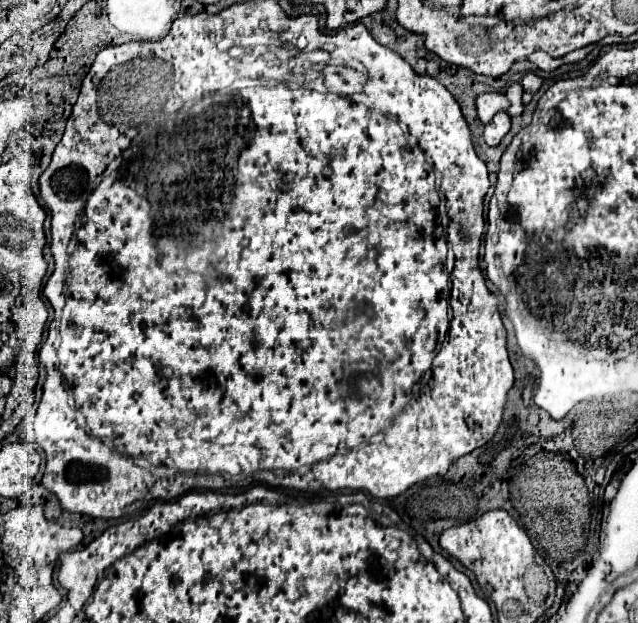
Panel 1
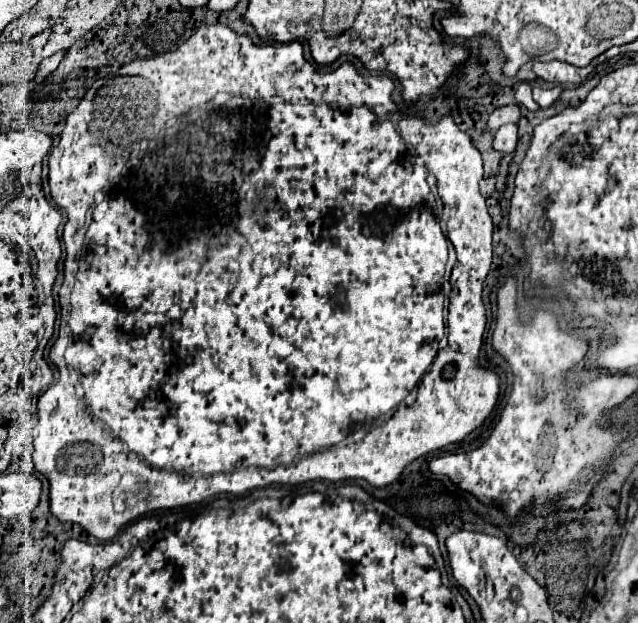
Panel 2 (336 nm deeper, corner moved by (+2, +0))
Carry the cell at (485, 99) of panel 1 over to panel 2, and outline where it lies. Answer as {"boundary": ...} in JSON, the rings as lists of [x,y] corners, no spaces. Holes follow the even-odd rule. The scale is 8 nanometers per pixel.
{"boundary":[[[505,105],[505,107],[499,107],[491,113],[487,125],[491,131],[497,131],[501,125],[507,125],[507,123],[517,123],[521,119],[521,111],[519,111],[519,105]]]}

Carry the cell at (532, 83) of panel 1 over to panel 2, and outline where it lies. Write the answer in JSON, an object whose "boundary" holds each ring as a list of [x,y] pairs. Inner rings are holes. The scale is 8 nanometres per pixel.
{"boundary":[[[533,87],[533,99],[545,109],[545,107],[551,107],[557,99],[559,99],[559,95],[561,95],[561,91],[563,91],[563,87]]]}

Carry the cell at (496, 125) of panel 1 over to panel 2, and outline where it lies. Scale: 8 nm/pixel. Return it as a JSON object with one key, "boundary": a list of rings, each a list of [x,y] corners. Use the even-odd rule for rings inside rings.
{"boundary":[[[503,125],[497,129],[493,147],[501,153],[513,153],[517,147],[517,125]]]}

